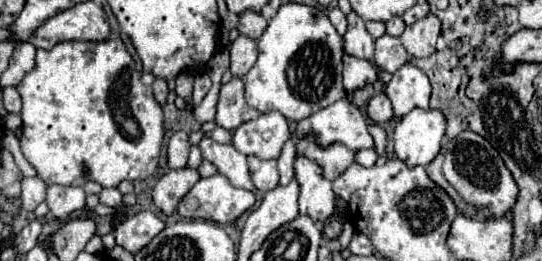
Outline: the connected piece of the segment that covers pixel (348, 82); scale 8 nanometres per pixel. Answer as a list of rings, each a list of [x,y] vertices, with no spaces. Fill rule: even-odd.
[[[343,54],[343,88],[347,94],[373,84],[379,78],[379,70],[371,60],[357,60],[357,56]]]

